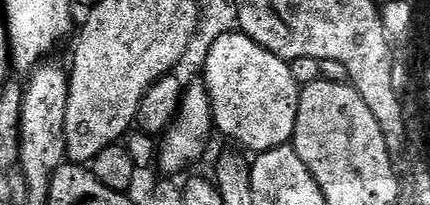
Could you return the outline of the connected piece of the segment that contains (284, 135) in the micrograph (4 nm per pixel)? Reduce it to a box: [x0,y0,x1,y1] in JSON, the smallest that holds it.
[201,31,301,154]

